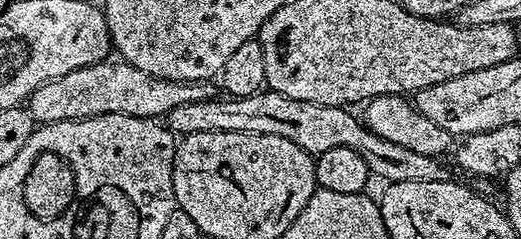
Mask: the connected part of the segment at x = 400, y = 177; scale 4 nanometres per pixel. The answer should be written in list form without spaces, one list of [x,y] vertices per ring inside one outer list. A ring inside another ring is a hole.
[[[263,88],[251,96],[214,96],[191,104],[179,104],[167,115],[167,125],[177,136],[195,132],[251,132],[255,136],[283,136],[283,140],[299,144],[299,148],[314,156],[327,152],[327,148],[352,148],[363,156],[370,175],[374,179],[382,178],[385,184],[450,181],[451,174],[440,157],[423,156],[420,152],[411,152],[411,148],[403,148],[403,144],[375,136],[375,132],[366,128],[360,117],[351,111],[343,106],[311,104],[311,100],[291,100],[291,96]]]

